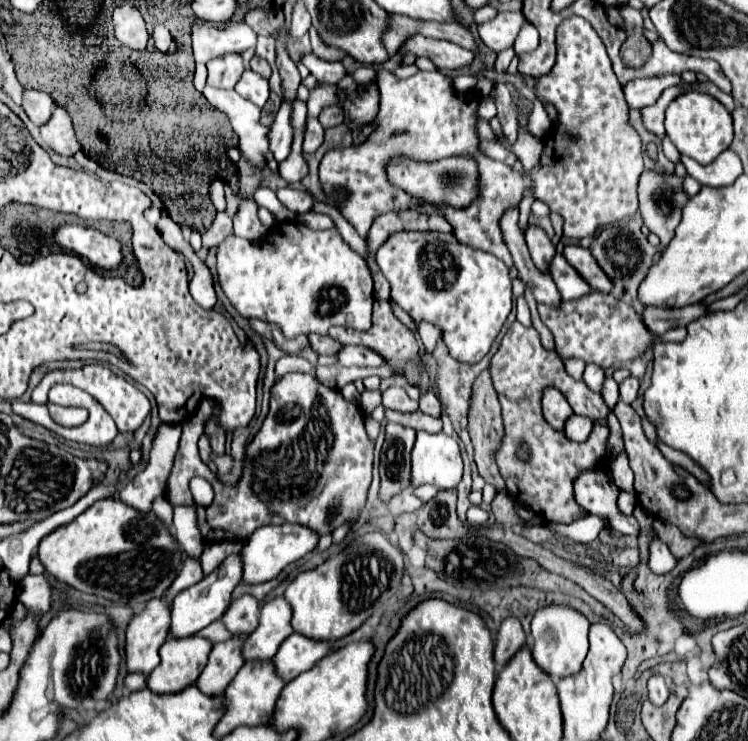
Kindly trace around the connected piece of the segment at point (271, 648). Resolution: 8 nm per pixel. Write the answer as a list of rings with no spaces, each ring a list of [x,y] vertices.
[[[278,596],[264,604],[258,628],[246,636],[242,644],[244,660],[270,660],[282,640],[290,634],[290,606],[284,596]]]

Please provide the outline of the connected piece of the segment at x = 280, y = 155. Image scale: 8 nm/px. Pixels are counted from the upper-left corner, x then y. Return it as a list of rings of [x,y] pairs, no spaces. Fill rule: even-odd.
[[[282,98],[282,106],[268,128],[268,142],[270,142],[270,152],[274,154],[276,162],[282,162],[290,154],[292,146],[292,136],[294,136],[294,126],[292,126],[292,104],[294,100]]]

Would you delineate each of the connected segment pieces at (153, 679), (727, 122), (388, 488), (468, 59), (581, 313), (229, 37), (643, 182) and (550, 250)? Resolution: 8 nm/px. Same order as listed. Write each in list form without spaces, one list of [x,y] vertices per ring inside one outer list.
[[[190,636],[190,638],[168,638],[162,648],[160,648],[160,664],[148,674],[146,678],[146,688],[156,692],[156,694],[176,694],[182,692],[184,688],[192,686],[196,682],[196,678],[200,676],[202,668],[206,666],[208,654],[212,650],[210,640],[200,638],[200,636]]]
[[[690,90],[670,102],[666,110],[666,134],[680,154],[686,154],[702,164],[710,164],[732,142],[732,116],[714,96]]]
[[[386,424],[386,440],[380,454],[380,500],[388,502],[410,488],[410,452],[416,432],[402,424]]]
[[[414,36],[402,48],[402,54],[410,52],[410,50],[416,52],[416,56],[430,58],[442,70],[464,68],[464,66],[470,66],[474,60],[474,54],[458,44],[452,44],[446,40],[436,40],[436,38],[424,38],[424,36]]]
[[[594,292],[590,296],[584,296],[582,300],[564,302],[562,308],[538,304],[538,312],[546,328],[552,332],[556,344],[554,350],[562,360],[580,358],[586,364],[598,364],[602,370],[640,358],[646,348],[652,348],[654,340],[658,340],[658,336],[642,322],[642,314],[634,312],[634,308],[612,298],[610,294]]]
[[[192,24],[192,48],[196,62],[210,62],[224,54],[240,54],[256,46],[256,32],[250,26],[216,28],[210,24]]]
[[[656,166],[652,170],[644,170],[638,180],[638,202],[640,202],[642,220],[660,238],[662,248],[666,248],[666,244],[670,242],[678,222],[682,220],[682,208],[688,202],[688,194],[684,192],[682,184],[684,180],[680,176],[676,176],[674,172],[672,174],[660,172]]]
[[[528,226],[526,230],[526,244],[530,250],[530,256],[536,264],[536,268],[542,274],[550,274],[550,262],[554,258],[554,244],[552,240],[544,234],[544,230],[540,230],[538,226]]]

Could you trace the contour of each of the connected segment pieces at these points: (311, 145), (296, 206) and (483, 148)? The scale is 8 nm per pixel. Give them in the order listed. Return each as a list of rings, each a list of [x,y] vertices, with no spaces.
[[[310,118],[308,120],[308,130],[306,130],[306,136],[304,136],[304,152],[312,154],[320,148],[320,144],[324,142],[325,129],[322,128],[322,124],[316,120],[316,118]]]
[[[281,188],[276,192],[276,195],[282,204],[292,210],[294,214],[304,214],[308,210],[312,210],[314,206],[314,198],[310,192],[306,190],[298,190],[298,188]]]
[[[480,140],[478,144],[478,150],[484,154],[484,156],[490,156],[494,160],[500,160],[500,162],[506,162],[510,166],[516,164],[516,154],[512,150],[506,150],[502,144],[494,142],[494,140]]]

